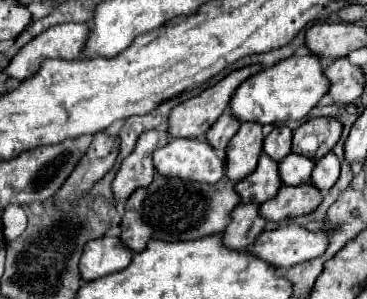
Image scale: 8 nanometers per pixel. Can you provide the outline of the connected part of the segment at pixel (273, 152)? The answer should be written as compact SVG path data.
M276 125L272 133L264 139L264 153L274 161L282 161L292 149L292 129L286 125Z

